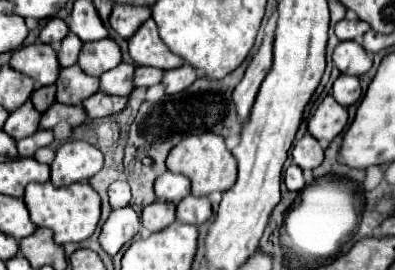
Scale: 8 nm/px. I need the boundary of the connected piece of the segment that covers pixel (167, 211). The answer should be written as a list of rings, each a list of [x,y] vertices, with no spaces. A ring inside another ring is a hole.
[[[155,200],[143,208],[141,222],[149,232],[159,232],[175,220],[175,204],[165,200]]]

